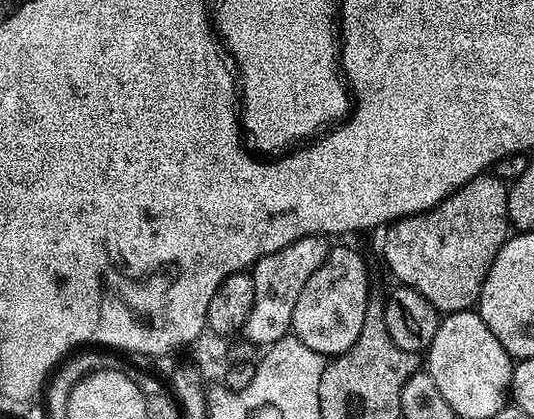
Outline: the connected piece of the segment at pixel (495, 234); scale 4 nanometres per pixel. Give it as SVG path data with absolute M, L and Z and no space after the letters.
M481 175L470 179L465 185L461 185L458 191L454 191L442 203L438 203L433 209L427 209L424 213L416 213L413 217L404 217L401 221L394 221L383 230L384 233L384 261L388 264L388 269L397 277L401 286L418 291L431 305L441 314L462 313L471 310L480 300L482 283L486 283L486 275L498 255L498 251L510 236L510 222L508 220L508 191L509 186L503 181L499 181L495 175Z

